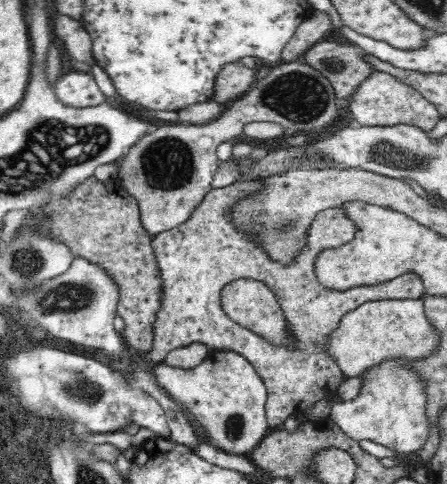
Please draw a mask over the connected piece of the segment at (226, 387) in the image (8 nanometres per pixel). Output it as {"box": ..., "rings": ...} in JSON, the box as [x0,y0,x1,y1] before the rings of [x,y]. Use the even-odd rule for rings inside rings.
{"box":[151,350,271,455],"rings":[[[213,350],[205,357],[205,360],[190,369],[180,368],[165,363],[165,360],[156,363],[151,373],[157,384],[188,413],[190,419],[197,424],[203,424],[203,437],[209,444],[215,444],[223,448],[225,452],[235,452],[235,455],[244,455],[245,452],[253,452],[265,440],[265,436],[271,433],[266,417],[268,400],[267,387],[263,377],[249,359],[233,350]]]}

